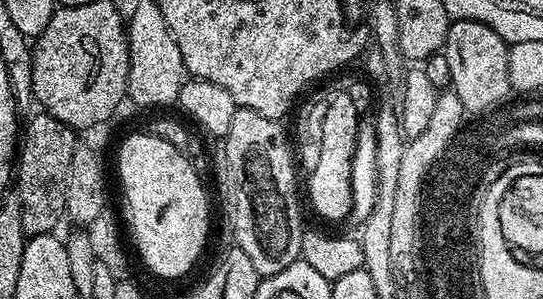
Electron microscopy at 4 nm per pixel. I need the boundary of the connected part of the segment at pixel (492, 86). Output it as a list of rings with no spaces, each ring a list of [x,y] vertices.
[[[452,20],[447,41],[443,44],[442,55],[446,56],[449,62],[450,87],[456,95],[461,95],[463,101],[471,108],[487,107],[487,104],[491,104],[492,100],[498,100],[506,91],[509,78],[508,47],[501,34],[489,30],[489,26],[481,22]]]

